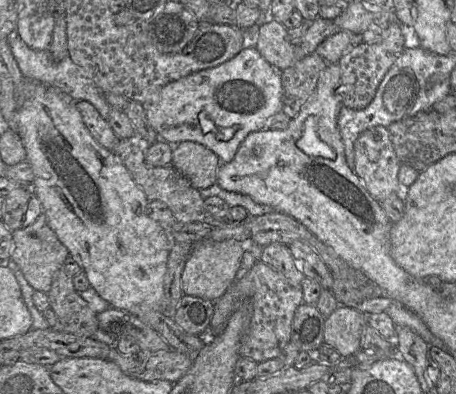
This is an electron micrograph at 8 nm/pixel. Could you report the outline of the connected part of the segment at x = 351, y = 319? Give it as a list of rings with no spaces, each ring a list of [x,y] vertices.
[[[338,306],[325,319],[324,344],[334,348],[343,357],[349,357],[361,350],[361,335],[367,314],[349,308]]]

